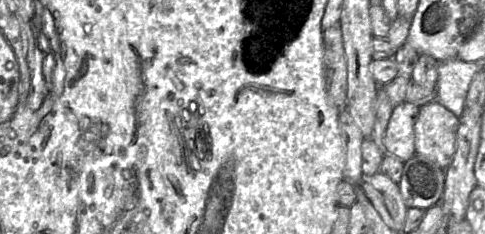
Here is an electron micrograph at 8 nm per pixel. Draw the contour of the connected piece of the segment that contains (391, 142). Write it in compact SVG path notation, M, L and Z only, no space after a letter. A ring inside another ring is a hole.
M402 102L393 107L384 136L385 152L402 162L409 160L414 154L414 124L419 114L417 105Z

